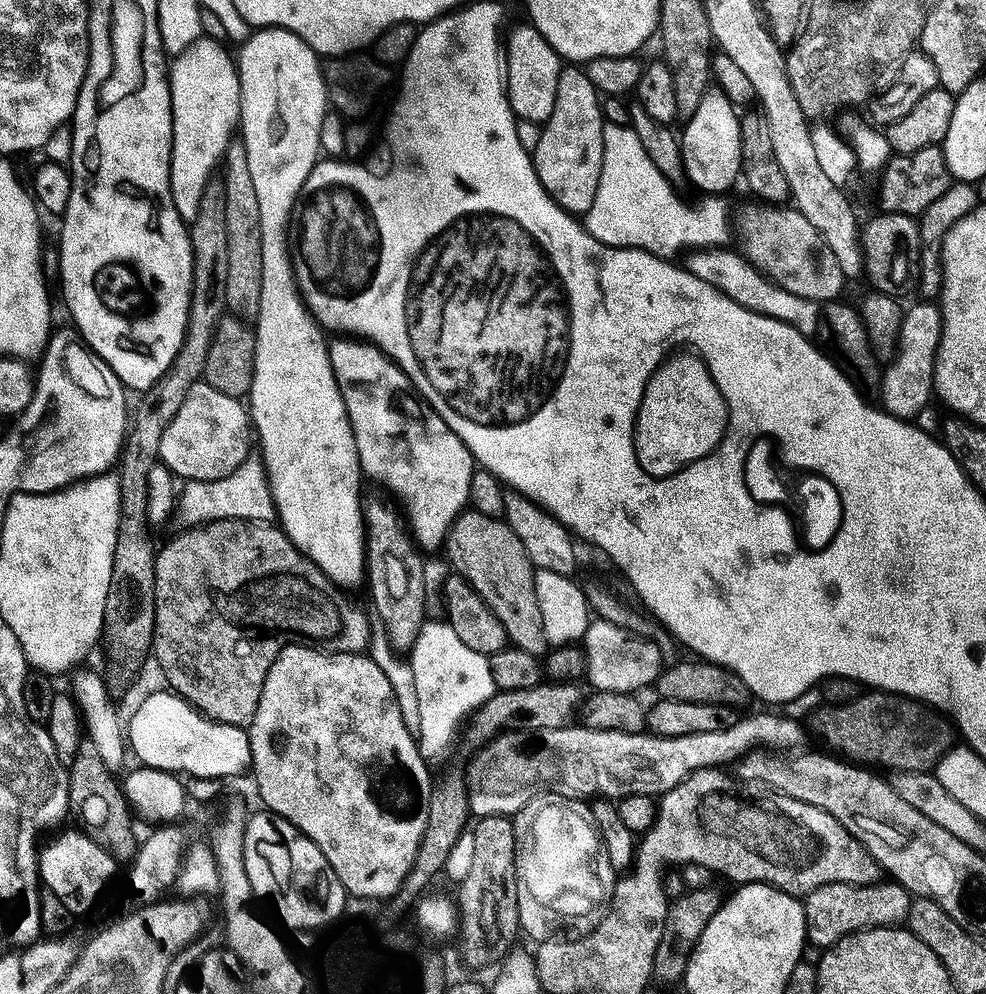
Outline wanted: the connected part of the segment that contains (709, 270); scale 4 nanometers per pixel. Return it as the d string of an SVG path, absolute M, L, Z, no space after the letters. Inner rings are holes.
M720 250L715 254L692 254L687 257L686 267L689 272L702 278L710 286L717 288L722 295L728 296L738 306L750 310L759 316L774 318L809 338L822 328L822 308L812 300L798 298L798 294L790 294L790 290L782 290L768 276L758 271L739 251Z

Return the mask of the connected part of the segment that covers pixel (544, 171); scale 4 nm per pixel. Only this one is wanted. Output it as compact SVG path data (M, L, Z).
M580 66L565 67L558 82L558 102L554 106L554 114L543 125L534 163L538 178L550 198L577 218L587 217L590 206L594 206L594 198L598 198L598 182L602 182L605 123L602 96L590 82L585 69Z

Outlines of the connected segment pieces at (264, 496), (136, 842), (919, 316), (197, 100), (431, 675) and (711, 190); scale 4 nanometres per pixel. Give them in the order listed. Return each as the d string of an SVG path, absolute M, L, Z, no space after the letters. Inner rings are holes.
M249 458L238 470L220 481L198 481L183 489L178 504L178 516L188 526L203 526L214 520L258 520L268 522L276 516L276 503L268 481L268 471L259 459ZM184 500L184 501L183 501Z
M85 738L78 750L78 758L70 766L68 774L70 812L78 823L79 831L86 833L102 850L106 850L117 862L131 862L141 848L141 837L136 837L136 824L131 805L124 794L121 781L111 772L98 754L94 742Z
M918 304L907 309L903 322L902 334L900 335L900 346L896 359L889 363L884 372L884 381L880 391L880 398L883 398L883 409L889 416L905 422L915 421L915 417L920 415L934 398L935 376L936 376L936 356L940 348L941 332L944 329L944 318L935 304Z
M203 38L190 46L186 61L180 73L174 76L174 138L172 139L172 197L180 217L186 222L193 222L199 216L199 207L206 186L217 175L218 167L224 159L228 145L232 143L240 128L240 69L235 55L224 49L221 41Z
M447 622L441 624L425 623L413 646L412 684L416 687L416 712L420 715L418 743L422 758L429 765L437 766L452 752L456 735L466 721L480 711L480 707L497 694L492 662L489 657L470 650L462 638Z
M719 88L711 89L702 100L696 116L689 121L681 135L684 168L689 183L708 196L727 195L741 179L742 150L741 117L737 107Z

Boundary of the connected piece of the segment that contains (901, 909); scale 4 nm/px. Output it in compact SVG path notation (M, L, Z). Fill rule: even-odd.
M898 883L878 884L831 884L814 890L803 901L808 919L808 939L820 950L833 948L839 940L853 936L855 932L866 932L870 928L898 928L907 925L913 895Z

